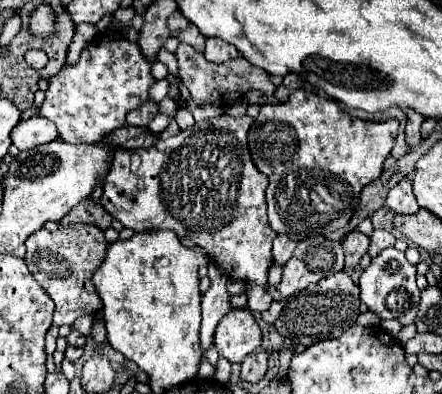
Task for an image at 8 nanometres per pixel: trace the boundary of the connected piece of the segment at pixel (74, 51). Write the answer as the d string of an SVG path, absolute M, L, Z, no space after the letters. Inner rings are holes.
M81 23L76 26L74 38L69 46L66 63L75 64L80 52L95 38L95 26L90 23Z

